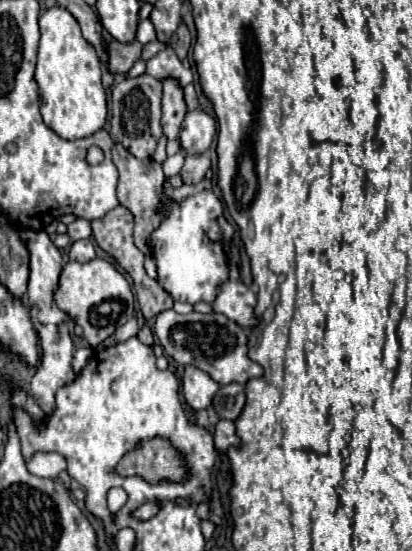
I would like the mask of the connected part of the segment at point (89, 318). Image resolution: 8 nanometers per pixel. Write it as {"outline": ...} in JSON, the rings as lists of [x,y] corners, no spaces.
{"outline":[[[94,258],[86,264],[70,260],[60,274],[58,288],[54,290],[54,302],[84,330],[84,338],[96,348],[104,338],[114,334],[118,326],[134,316],[134,296],[126,278],[114,264],[102,258]]]}

